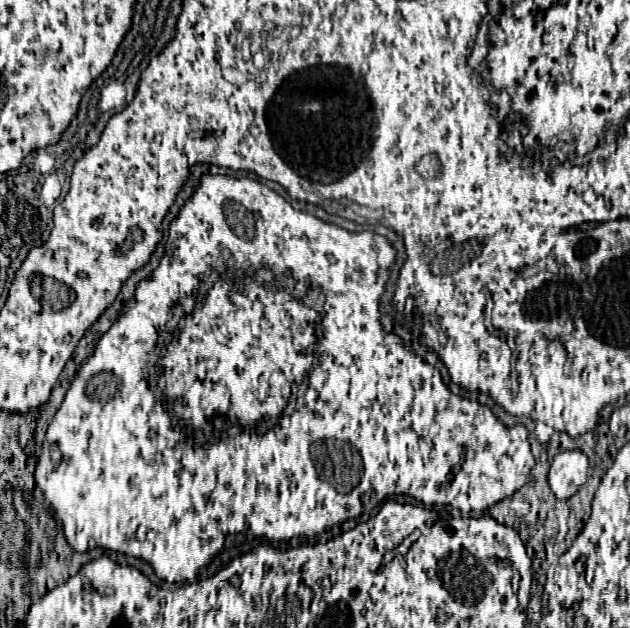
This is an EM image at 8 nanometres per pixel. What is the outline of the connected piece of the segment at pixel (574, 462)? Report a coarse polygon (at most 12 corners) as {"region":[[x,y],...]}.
{"region":[[579,449],[561,451],[549,469],[557,499],[573,497],[587,481]]}

